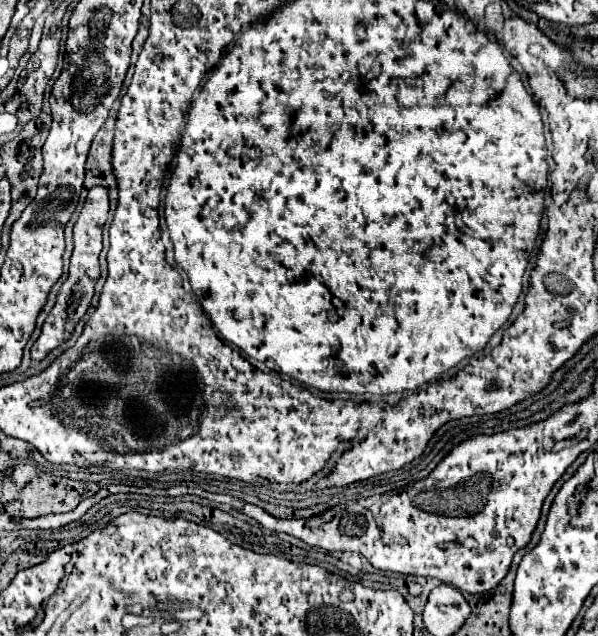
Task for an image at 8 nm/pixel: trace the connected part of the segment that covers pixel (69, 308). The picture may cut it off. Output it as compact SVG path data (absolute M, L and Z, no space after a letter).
M94 186L88 190L88 198L84 202L84 208L80 210L80 216L74 224L74 252L70 258L70 274L68 280L62 284L60 292L58 292L58 300L54 304L54 308L50 310L42 332L38 336L38 340L34 342L34 346L30 348L32 360L44 360L48 356L48 352L52 352L56 346L64 344L70 334L74 332L74 326L80 322L80 318L86 314L86 310L90 308L90 300L94 296L94 286L96 280L100 278L100 262L98 256L102 252L102 226L108 218L108 190L104 186Z

